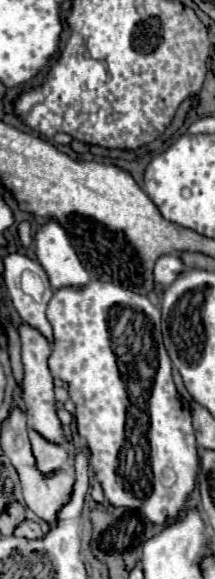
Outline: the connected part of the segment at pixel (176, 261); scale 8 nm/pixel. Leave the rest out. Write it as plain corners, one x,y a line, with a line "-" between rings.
166,254
162,258
158,258
156,262
156,268
154,268
154,280
156,284
162,284
162,286
170,286
178,274
184,270
180,258
176,254

